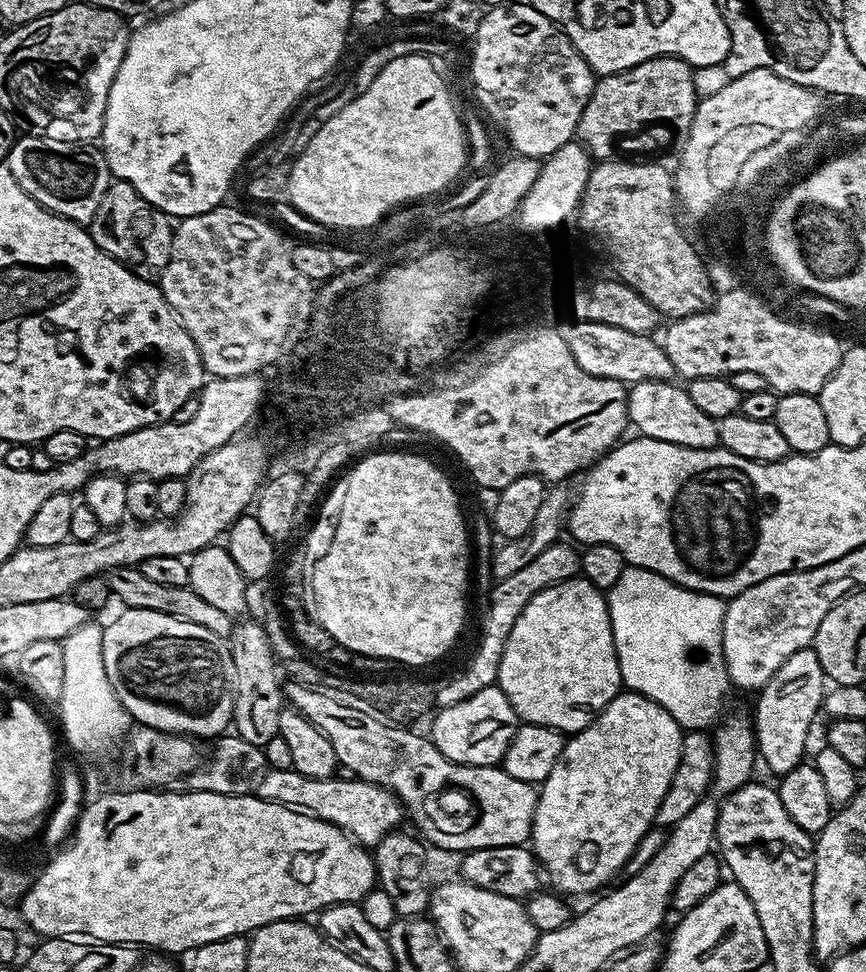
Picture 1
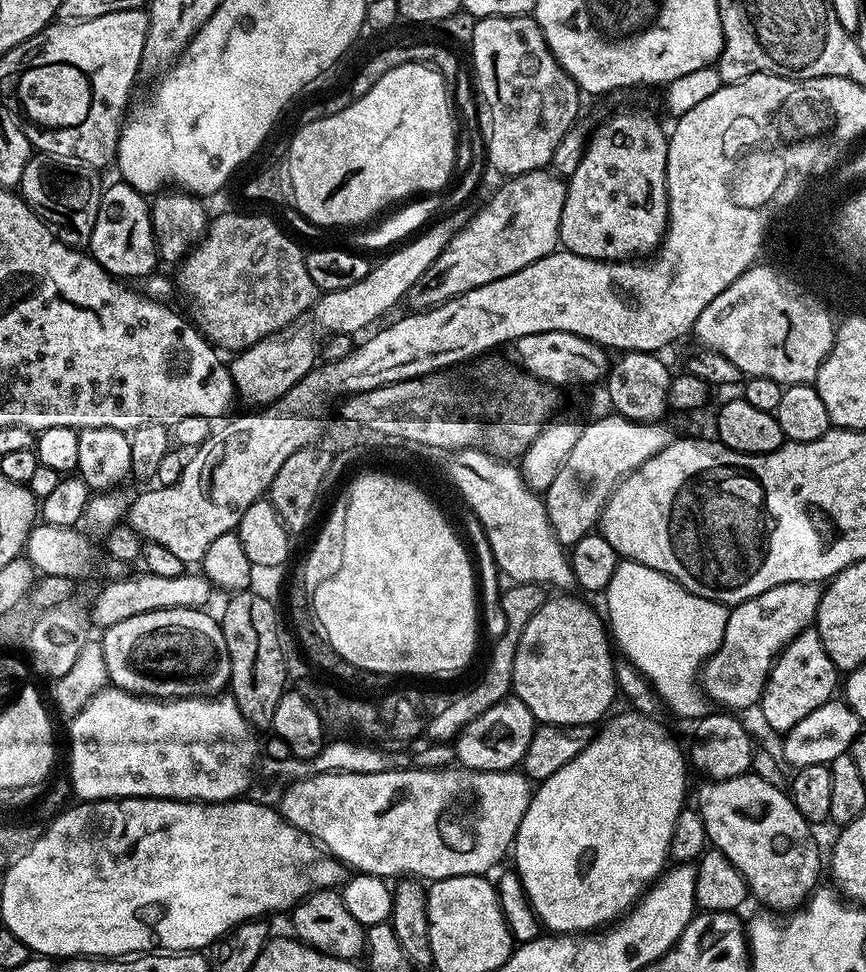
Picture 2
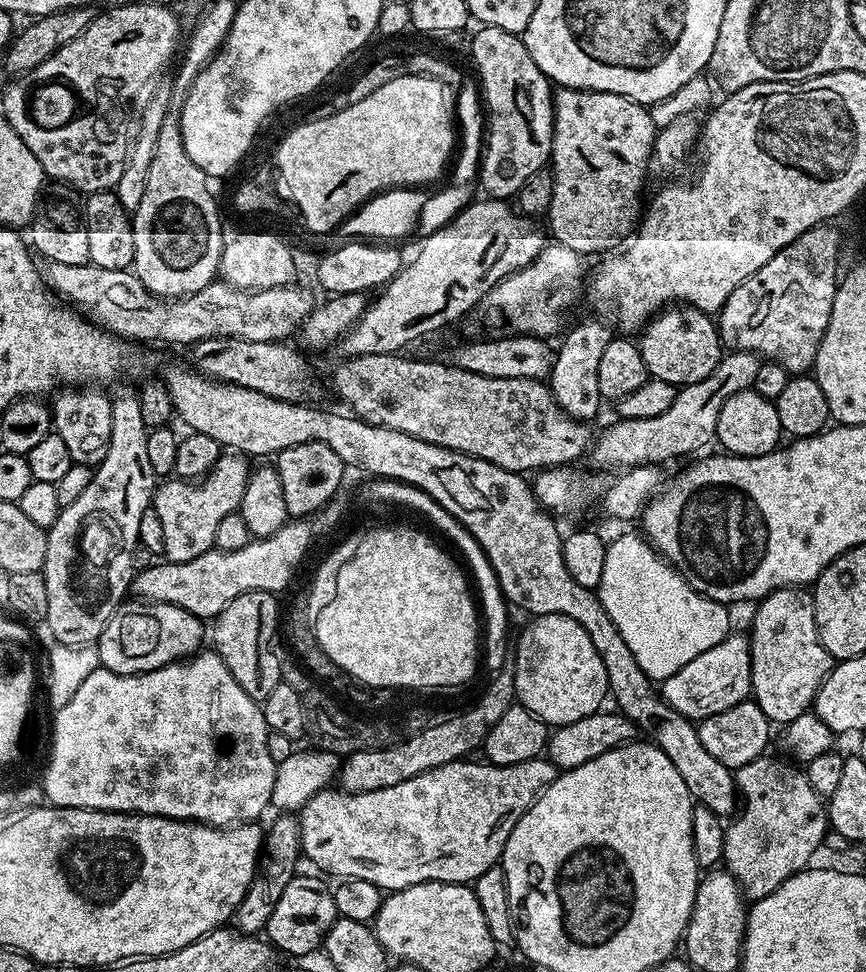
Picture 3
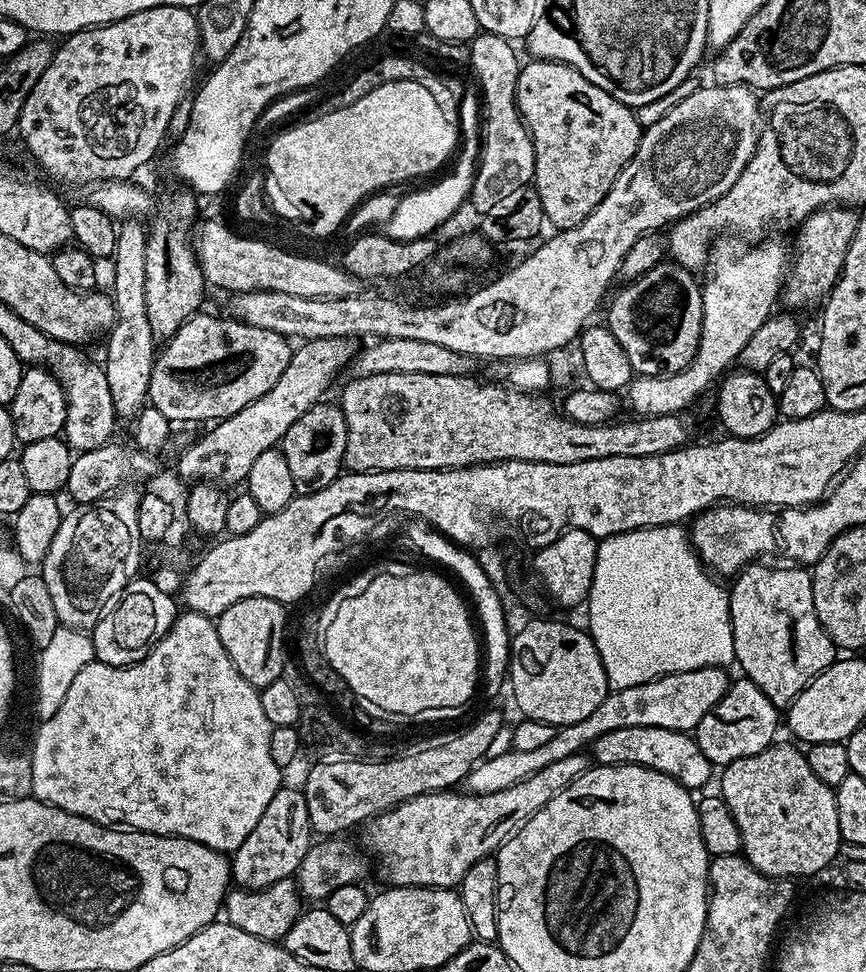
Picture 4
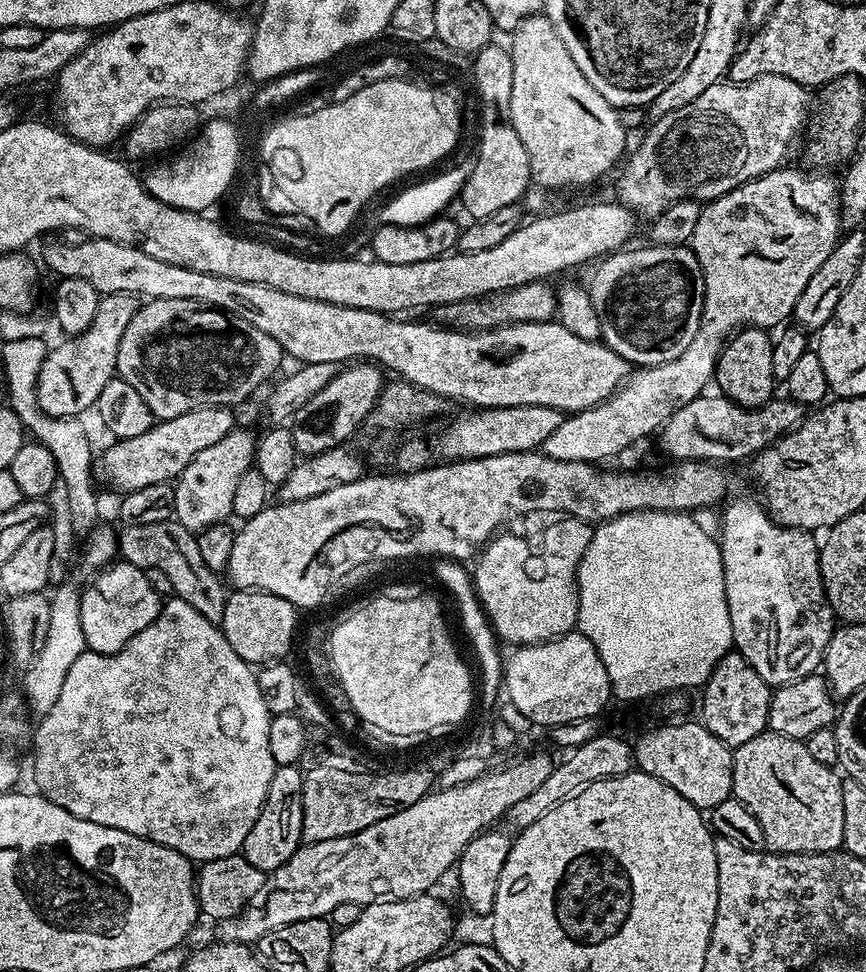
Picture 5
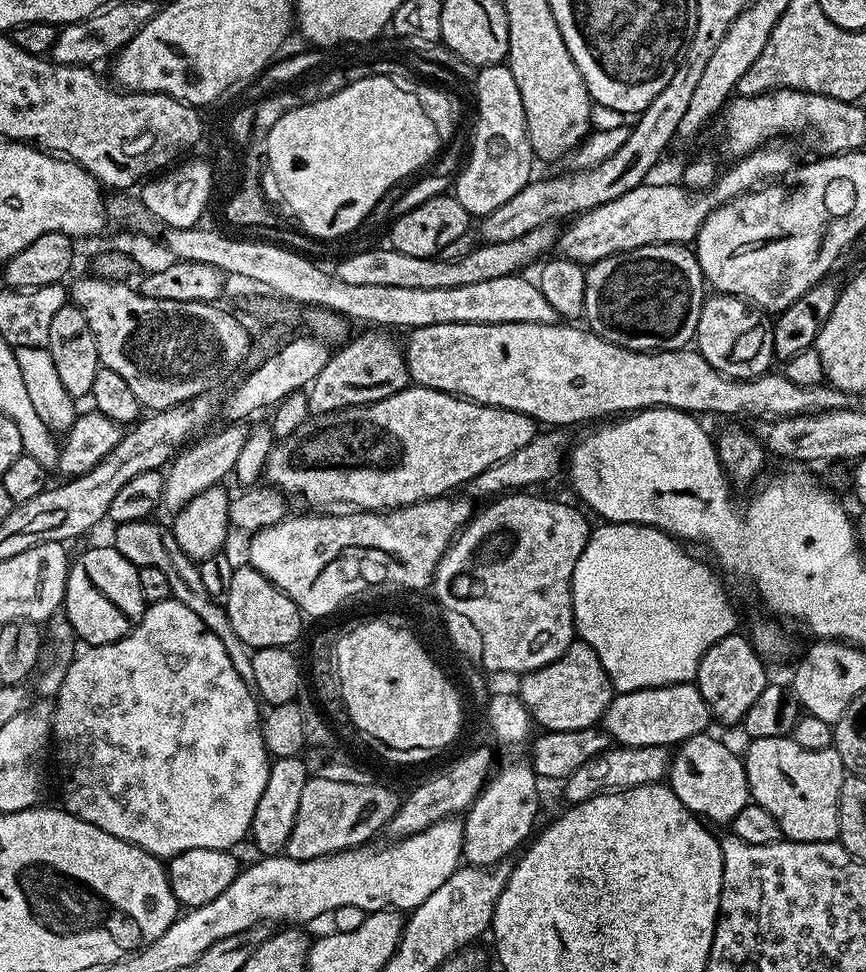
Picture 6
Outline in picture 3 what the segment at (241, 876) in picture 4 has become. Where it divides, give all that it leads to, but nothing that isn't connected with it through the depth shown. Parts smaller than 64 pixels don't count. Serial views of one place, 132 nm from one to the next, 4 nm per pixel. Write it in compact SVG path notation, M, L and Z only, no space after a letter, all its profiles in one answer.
M280 814L275 818L277 820L266 828L256 877L252 879L242 902L238 902L236 907L234 928L243 936L256 936L267 929L270 914L274 914L274 906L278 906L278 898L282 898L282 890L286 890L286 882L290 882L293 876L297 875L296 863L302 860L299 819L292 814Z

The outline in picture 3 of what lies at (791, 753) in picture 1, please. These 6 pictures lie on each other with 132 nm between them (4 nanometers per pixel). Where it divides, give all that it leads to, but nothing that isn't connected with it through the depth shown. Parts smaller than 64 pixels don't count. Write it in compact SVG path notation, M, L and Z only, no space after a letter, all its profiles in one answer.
M800 586L790 588L775 588L769 596L755 605L756 613L752 616L752 696L756 705L766 714L773 725L788 725L799 715L807 713L816 703L818 690L824 684L824 679L834 667L832 656L824 649L818 638L812 592Z

